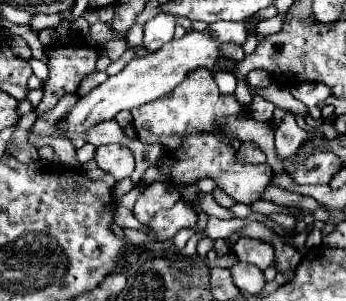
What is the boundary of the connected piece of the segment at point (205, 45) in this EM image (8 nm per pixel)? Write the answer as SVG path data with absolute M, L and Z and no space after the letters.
M217 21L215 25L211 25L211 29L215 31L217 39L213 41L209 35L203 33L185 33L181 39L173 39L167 45L163 45L163 49L159 49L157 53L149 53L141 59L131 59L125 69L121 69L117 75L109 77L105 83L101 83L99 87L95 87L89 95L79 97L79 101L75 103L75 109L71 109L59 123L57 129L63 131L63 135L77 147L81 149L87 143L87 131L91 127L95 127L101 121L113 119L119 111L125 109L135 109L141 107L149 101L155 101L167 93L171 93L171 89L175 89L175 85L179 85L179 81L183 81L183 77L197 67L207 67L213 69L215 61L219 55L219 45L221 43L245 43L247 37L247 29L243 23L229 23L229 21Z

